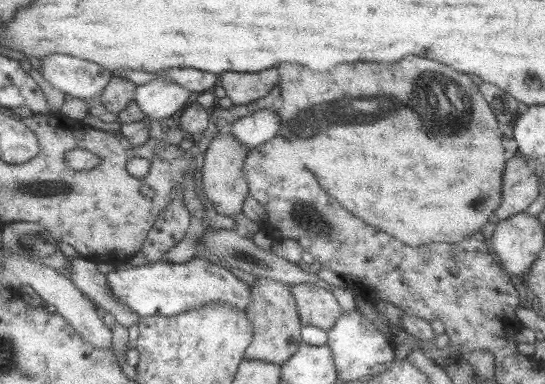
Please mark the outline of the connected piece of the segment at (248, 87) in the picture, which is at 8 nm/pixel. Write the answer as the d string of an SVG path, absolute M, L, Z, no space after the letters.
M277 68L258 73L227 71L221 75L222 87L234 105L244 105L267 96L280 84Z

